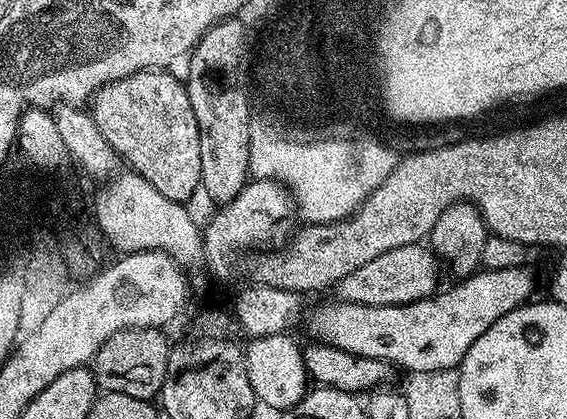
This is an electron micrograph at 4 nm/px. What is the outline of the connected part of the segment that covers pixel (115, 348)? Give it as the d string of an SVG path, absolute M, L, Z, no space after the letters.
M127 328L111 338L98 349L91 365L92 375L100 392L130 394L130 398L152 400L159 397L160 387L168 373L170 343L158 328Z

